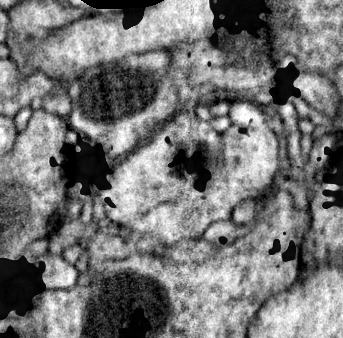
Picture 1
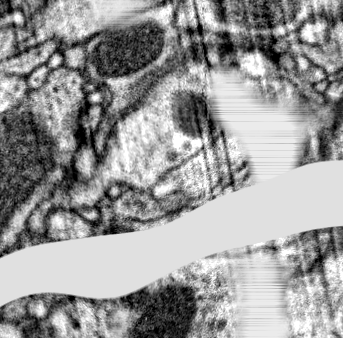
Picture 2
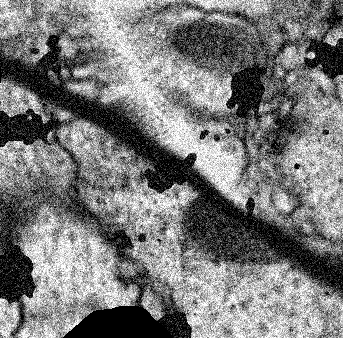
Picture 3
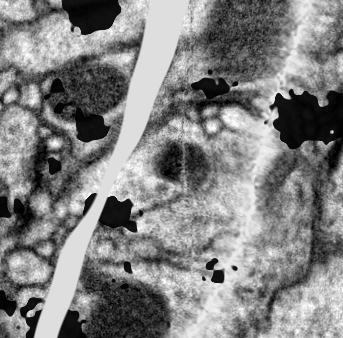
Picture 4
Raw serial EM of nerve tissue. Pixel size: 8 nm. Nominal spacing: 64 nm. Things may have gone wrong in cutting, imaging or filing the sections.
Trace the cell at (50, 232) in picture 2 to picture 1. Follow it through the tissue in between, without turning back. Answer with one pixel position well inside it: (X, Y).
(54, 272)

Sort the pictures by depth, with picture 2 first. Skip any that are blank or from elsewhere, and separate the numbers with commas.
2, 4, 1, 3

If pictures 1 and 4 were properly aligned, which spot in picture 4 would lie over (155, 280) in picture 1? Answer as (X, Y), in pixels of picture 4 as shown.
(154, 286)

